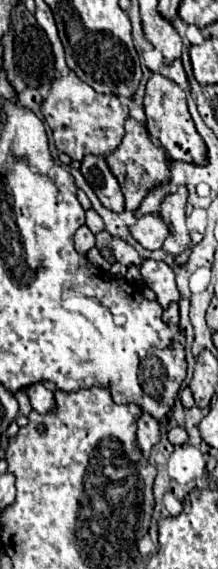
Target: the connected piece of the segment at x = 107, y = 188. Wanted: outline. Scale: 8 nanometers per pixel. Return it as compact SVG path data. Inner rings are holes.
M88 155L88 159L82 161L80 171L106 209L110 209L114 213L124 211L124 197L120 193L120 185L116 183L116 177L108 171L106 159L100 159L96 155Z

